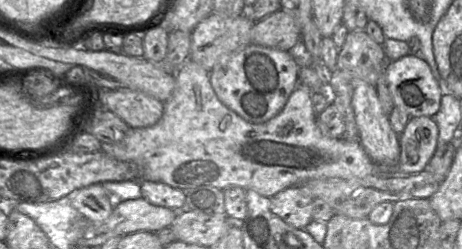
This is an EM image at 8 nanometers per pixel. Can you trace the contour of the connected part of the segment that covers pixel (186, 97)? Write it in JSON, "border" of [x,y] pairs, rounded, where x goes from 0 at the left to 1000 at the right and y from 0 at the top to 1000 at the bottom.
{"border":[[[409,233],[379,297],[377,361],[355,410],[355,446],[344,486],[323,510],[279,510],[266,562],[251,574],[221,574],[219,606],[253,643],[297,659],[305,683],[305,723],[351,731],[390,763],[439,743],[478,763],[494,751],[522,751],[587,795],[623,751],[647,747],[677,719],[758,723],[807,699],[894,703],[922,683],[946,594],[950,514],[942,482],[926,466],[892,470],[864,542],[861,655],[848,679],[827,675],[807,651],[779,570],[742,554],[723,558],[699,542],[686,498],[686,462],[675,422],[673,361],[662,341],[643,341],[615,434],[597,466],[574,494],[541,494],[472,398],[455,333],[452,285]]]}

